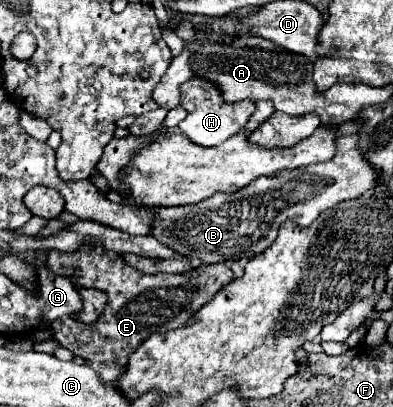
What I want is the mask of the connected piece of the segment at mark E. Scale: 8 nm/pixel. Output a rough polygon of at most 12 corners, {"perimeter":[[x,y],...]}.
{"perimeter":[[102,246],[48,254],[108,294],[96,324],[58,320],[62,348],[110,384],[154,332],[234,280],[228,264],[146,276]]}

